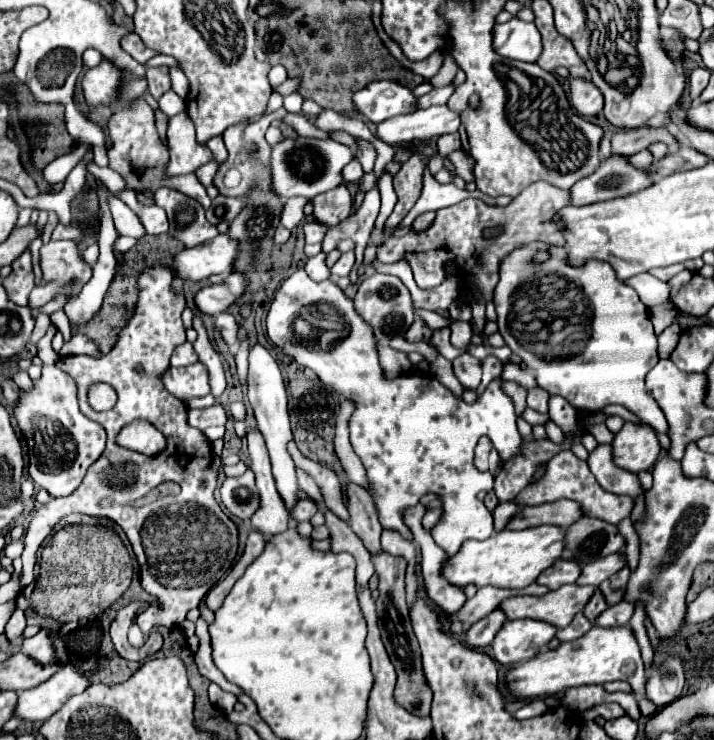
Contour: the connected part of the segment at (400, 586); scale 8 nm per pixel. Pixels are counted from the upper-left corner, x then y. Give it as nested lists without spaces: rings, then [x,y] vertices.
[[[387,551],[371,555],[371,561],[375,565],[375,573],[379,575],[379,597],[377,597],[377,623],[381,629],[381,639],[383,645],[391,657],[391,663],[397,669],[397,685],[395,685],[395,701],[407,709],[413,715],[429,715],[431,707],[431,689],[427,689],[427,683],[423,681],[423,671],[421,671],[421,653],[417,645],[417,637],[411,627],[409,611],[405,605],[405,569],[407,569],[407,559],[391,555]]]

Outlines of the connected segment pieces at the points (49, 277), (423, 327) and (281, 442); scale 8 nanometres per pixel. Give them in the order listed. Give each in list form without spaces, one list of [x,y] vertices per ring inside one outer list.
[[[49,241],[41,247],[41,271],[43,281],[51,281],[53,289],[75,279],[73,289],[79,293],[89,279],[91,267],[81,259],[73,241]]]
[[[415,317],[411,329],[405,333],[407,341],[429,341],[433,335],[433,331],[427,327],[427,323],[421,317]]]
[[[253,345],[249,351],[249,377],[247,377],[247,397],[249,403],[255,411],[255,419],[257,419],[257,427],[265,437],[265,445],[269,449],[269,457],[271,457],[271,465],[273,465],[273,477],[277,483],[279,493],[283,495],[283,501],[287,505],[287,509],[291,511],[293,505],[297,503],[295,493],[299,491],[297,485],[297,477],[295,477],[295,465],[287,453],[287,441],[293,437],[291,435],[291,427],[289,427],[289,415],[287,415],[287,393],[285,393],[285,383],[279,371],[277,361],[269,355],[269,351],[263,345]]]

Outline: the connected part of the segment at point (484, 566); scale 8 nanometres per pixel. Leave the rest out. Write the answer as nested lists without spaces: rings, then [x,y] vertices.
[[[553,525],[531,527],[523,531],[501,531],[485,541],[465,541],[461,549],[441,567],[441,577],[455,587],[475,585],[477,589],[493,585],[499,589],[525,589],[543,569],[553,565],[563,553],[563,529]]]

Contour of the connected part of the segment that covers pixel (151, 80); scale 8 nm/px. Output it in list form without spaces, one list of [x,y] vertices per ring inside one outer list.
[[[167,67],[147,69],[147,85],[149,85],[151,97],[153,97],[155,101],[159,101],[161,95],[171,89],[171,81],[169,81],[169,71],[167,71]]]

